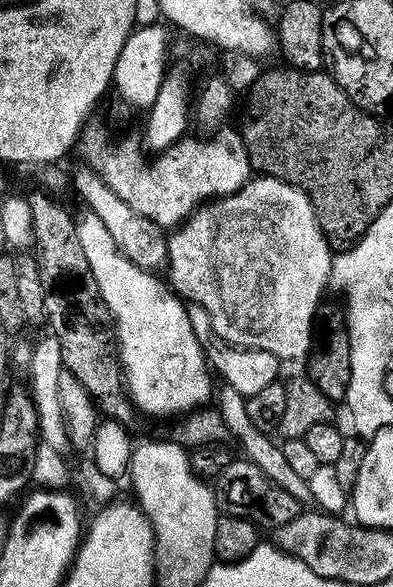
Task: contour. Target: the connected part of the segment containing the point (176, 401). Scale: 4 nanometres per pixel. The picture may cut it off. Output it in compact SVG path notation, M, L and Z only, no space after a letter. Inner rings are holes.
M88 213L85 216L84 220L81 218L77 222L76 232L80 235L86 261L90 261L90 273L94 273L94 281L98 281L98 293L102 293L102 301L106 301L112 322L116 324L114 338L118 344L120 366L124 368L124 386L128 388L137 412L141 416L179 417L185 411L205 406L208 398L211 400L214 395L214 375L198 337L194 337L187 306L163 282L160 284L155 274L130 262L117 250L114 239L96 215Z

